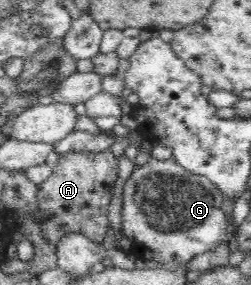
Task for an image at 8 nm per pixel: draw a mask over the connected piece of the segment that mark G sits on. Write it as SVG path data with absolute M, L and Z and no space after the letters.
M152 158L142 166L134 168L123 185L122 228L124 235L132 241L130 252L140 261L156 261L160 264L177 262L188 264L196 255L213 250L227 234L228 218L222 211L226 196L210 179L184 169L174 158L158 160Z

